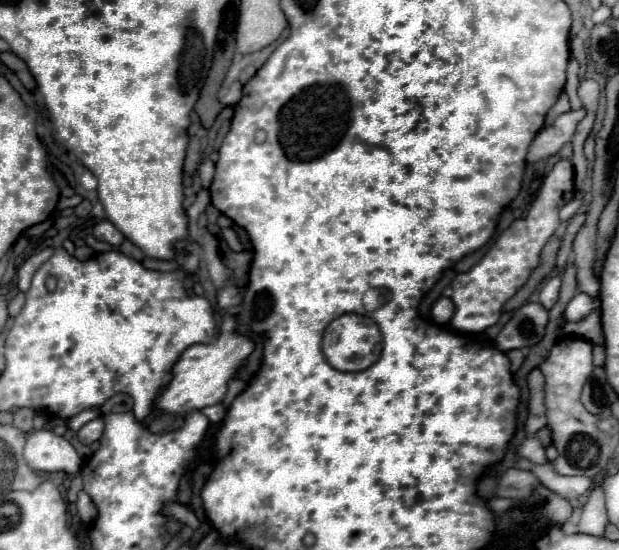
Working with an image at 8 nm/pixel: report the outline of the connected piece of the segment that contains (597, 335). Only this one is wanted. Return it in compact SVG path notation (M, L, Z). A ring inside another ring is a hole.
M593 312L581 322L573 322L573 334L581 336L593 344L603 344L603 330L601 330L601 314Z

